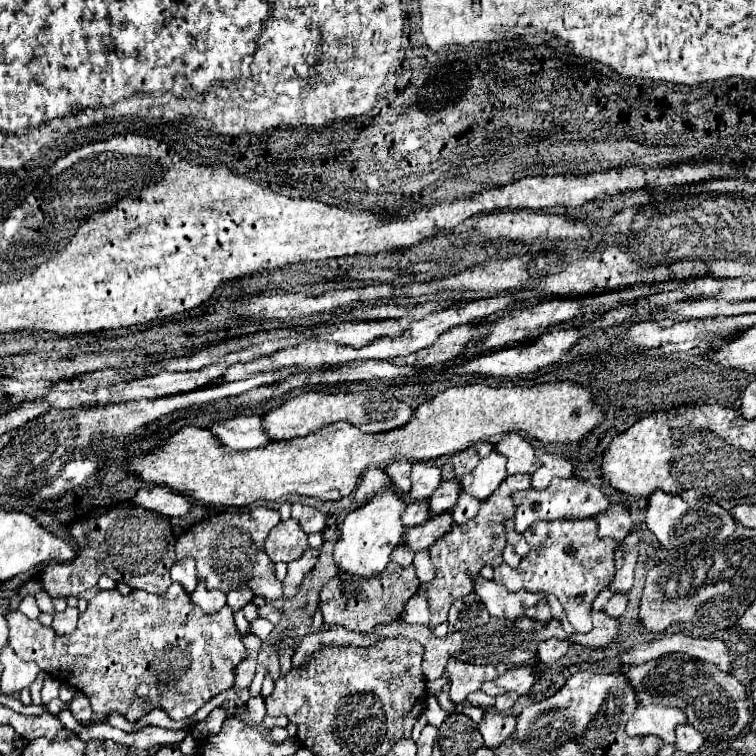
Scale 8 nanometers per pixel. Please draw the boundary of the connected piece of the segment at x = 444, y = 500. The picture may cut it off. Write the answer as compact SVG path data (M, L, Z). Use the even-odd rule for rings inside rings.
M442 482L434 494L428 498L428 510L430 510L430 516L438 516L442 512L446 512L448 508L452 508L458 500L458 494L460 494L460 484L454 484L454 482Z

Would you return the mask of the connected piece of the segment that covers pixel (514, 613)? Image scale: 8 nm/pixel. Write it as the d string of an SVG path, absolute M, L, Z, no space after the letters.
M476 576L474 590L482 598L488 614L494 618L502 618L502 620L516 620L516 618L524 616L524 610L528 606L534 606L536 602L545 599L553 610L553 616L561 620L564 630L568 634L576 632L568 622L562 605L554 595L526 592L526 590L510 592L502 584L496 584L494 580L484 580L480 576Z

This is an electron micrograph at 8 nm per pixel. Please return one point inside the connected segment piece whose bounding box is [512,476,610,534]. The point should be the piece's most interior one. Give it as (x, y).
(571, 497)

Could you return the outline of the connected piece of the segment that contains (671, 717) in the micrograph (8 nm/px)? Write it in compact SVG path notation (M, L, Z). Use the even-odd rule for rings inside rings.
M648 706L636 708L626 724L630 736L658 736L664 744L674 744L674 728L686 722L686 714L672 706Z

